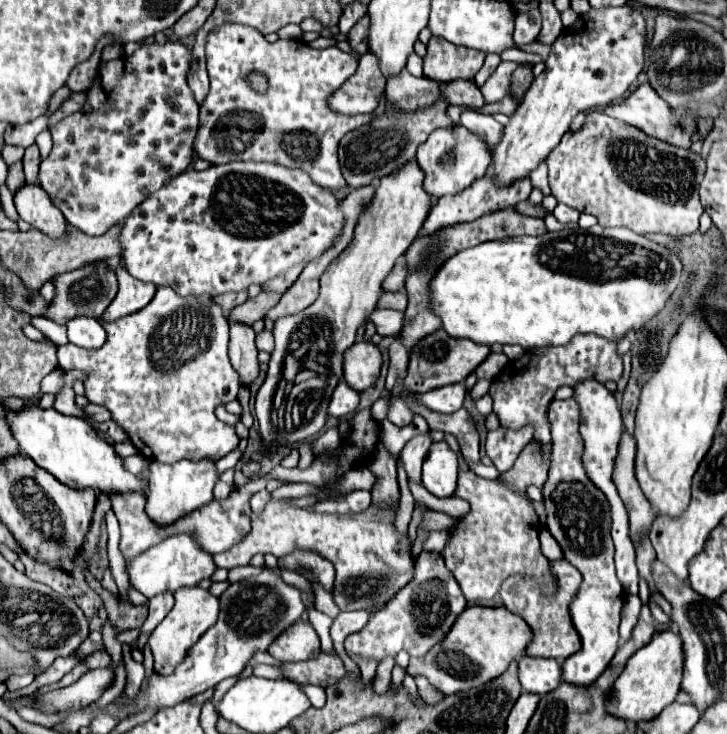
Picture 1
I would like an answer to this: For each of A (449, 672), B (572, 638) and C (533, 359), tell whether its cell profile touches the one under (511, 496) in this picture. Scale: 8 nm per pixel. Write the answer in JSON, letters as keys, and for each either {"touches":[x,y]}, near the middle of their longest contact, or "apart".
{"A":{"touches":[478,603]},"B":{"touches":[535,583]},"C":{"touches":[540,453]}}

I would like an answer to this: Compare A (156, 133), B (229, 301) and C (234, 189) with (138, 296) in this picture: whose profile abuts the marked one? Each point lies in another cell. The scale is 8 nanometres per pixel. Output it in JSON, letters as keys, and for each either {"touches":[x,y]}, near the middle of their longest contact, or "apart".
{"A":"apart","B":"apart","C":{"touches":[133,276]}}

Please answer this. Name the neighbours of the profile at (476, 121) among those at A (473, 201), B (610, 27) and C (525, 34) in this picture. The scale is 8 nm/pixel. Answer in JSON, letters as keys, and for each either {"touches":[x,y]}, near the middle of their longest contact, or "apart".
{"A":"apart","B":{"touches":[499,138]},"C":"apart"}

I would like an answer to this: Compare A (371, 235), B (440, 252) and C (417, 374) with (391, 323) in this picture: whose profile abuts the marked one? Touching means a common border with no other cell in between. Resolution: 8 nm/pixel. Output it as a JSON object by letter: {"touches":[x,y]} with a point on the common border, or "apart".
{"A":{"touches":[369,312]},"B":{"touches":[403,325]},"C":"apart"}

